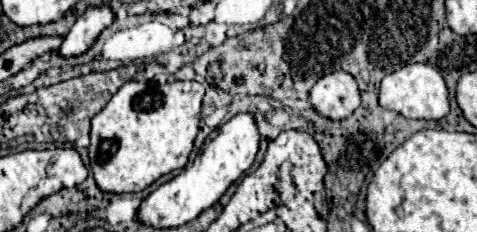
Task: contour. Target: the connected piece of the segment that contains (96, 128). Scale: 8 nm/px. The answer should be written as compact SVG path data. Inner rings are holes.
M172 81L164 85L124 83L92 119L90 169L98 187L106 193L136 193L150 187L162 175L182 169L200 131L202 99L204 85L196 81Z

